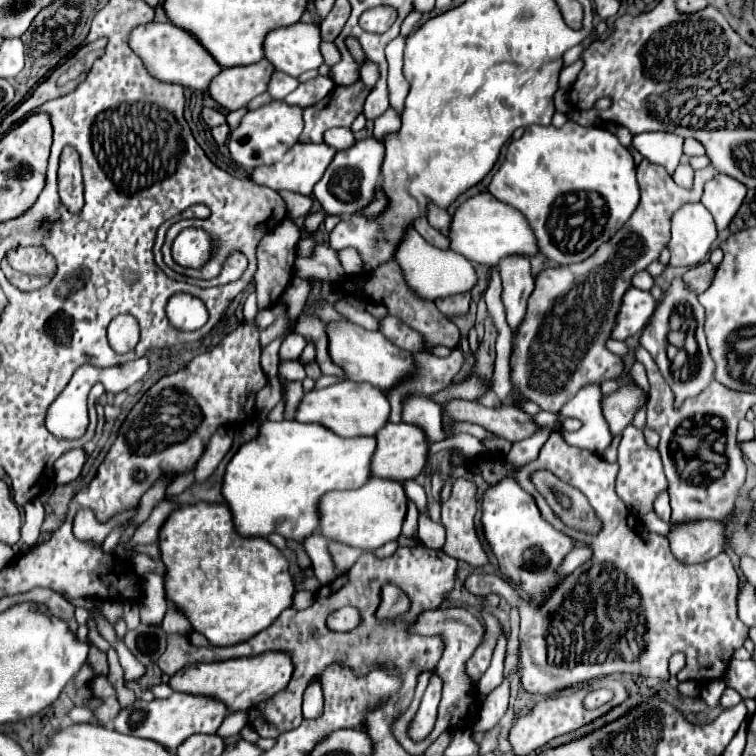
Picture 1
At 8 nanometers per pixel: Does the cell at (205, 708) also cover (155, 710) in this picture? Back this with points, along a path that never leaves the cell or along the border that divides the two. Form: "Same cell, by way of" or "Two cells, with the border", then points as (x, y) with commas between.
Same cell, by way of (177, 716)

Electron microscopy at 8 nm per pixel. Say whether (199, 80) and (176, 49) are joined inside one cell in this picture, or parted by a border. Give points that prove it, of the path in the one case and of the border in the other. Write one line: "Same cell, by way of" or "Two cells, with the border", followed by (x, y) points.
Same cell, by way of (191, 64)

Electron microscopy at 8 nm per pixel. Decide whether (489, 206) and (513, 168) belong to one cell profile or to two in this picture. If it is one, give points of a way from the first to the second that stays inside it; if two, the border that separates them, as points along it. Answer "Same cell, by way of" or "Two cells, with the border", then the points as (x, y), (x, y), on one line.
Two cells, with the border (487, 191), (496, 197), (498, 201), (517, 209), (523, 215), (523, 218), (530, 226), (531, 232), (534, 232), (535, 244), (538, 246), (539, 254)

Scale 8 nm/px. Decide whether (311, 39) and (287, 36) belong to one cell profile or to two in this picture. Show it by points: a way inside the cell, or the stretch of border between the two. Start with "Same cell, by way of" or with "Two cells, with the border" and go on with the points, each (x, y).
Same cell, by way of (299, 35)

